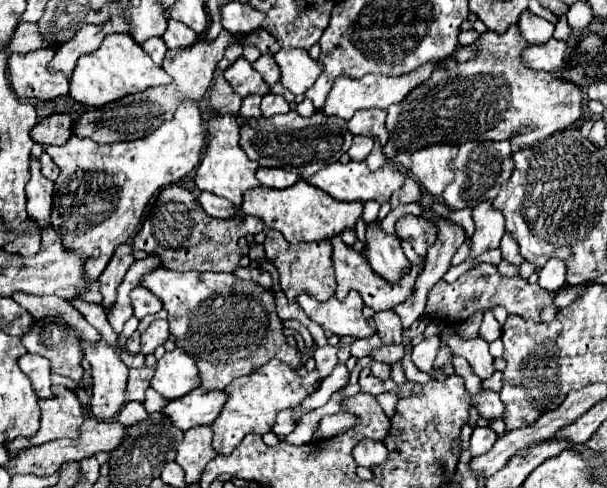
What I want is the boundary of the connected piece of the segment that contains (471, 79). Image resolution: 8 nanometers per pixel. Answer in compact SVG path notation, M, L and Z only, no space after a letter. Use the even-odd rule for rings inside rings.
M518 26L508 28L508 32L504 34L484 32L474 46L478 48L478 56L474 60L458 64L452 58L448 58L444 70L436 70L424 84L414 88L400 104L388 108L386 128L390 132L390 138L384 146L384 156L388 162L402 168L410 168L410 154L414 150L420 150L430 144L460 146L468 140L494 140L494 142L512 140L512 144L516 144L518 148L528 148L552 136L554 132L570 128L574 122L580 120L584 92L574 84L562 84L550 72L536 72L532 68L526 68L520 60L520 54L528 46L528 42L522 38Z

